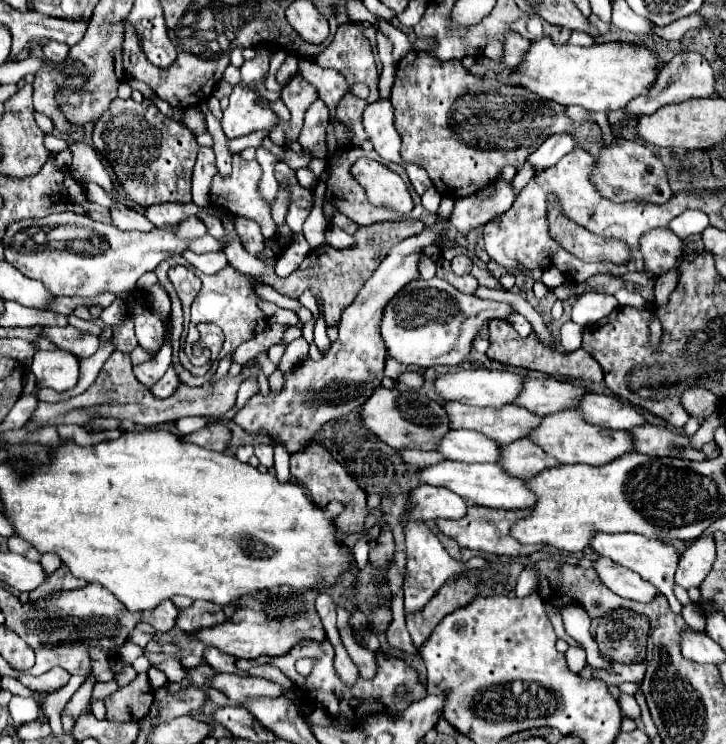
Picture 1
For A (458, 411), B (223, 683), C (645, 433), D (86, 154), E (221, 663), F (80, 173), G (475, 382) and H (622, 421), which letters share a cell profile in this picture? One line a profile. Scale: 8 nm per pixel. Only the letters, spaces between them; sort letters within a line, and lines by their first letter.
A
B
C
D F
E
G
H

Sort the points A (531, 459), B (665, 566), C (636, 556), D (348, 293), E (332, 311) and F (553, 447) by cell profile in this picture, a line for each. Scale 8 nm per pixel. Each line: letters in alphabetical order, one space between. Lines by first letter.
A
B C
D E
F

